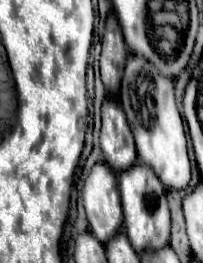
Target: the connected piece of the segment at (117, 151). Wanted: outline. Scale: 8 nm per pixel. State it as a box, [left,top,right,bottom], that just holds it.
[100,96,136,172]

